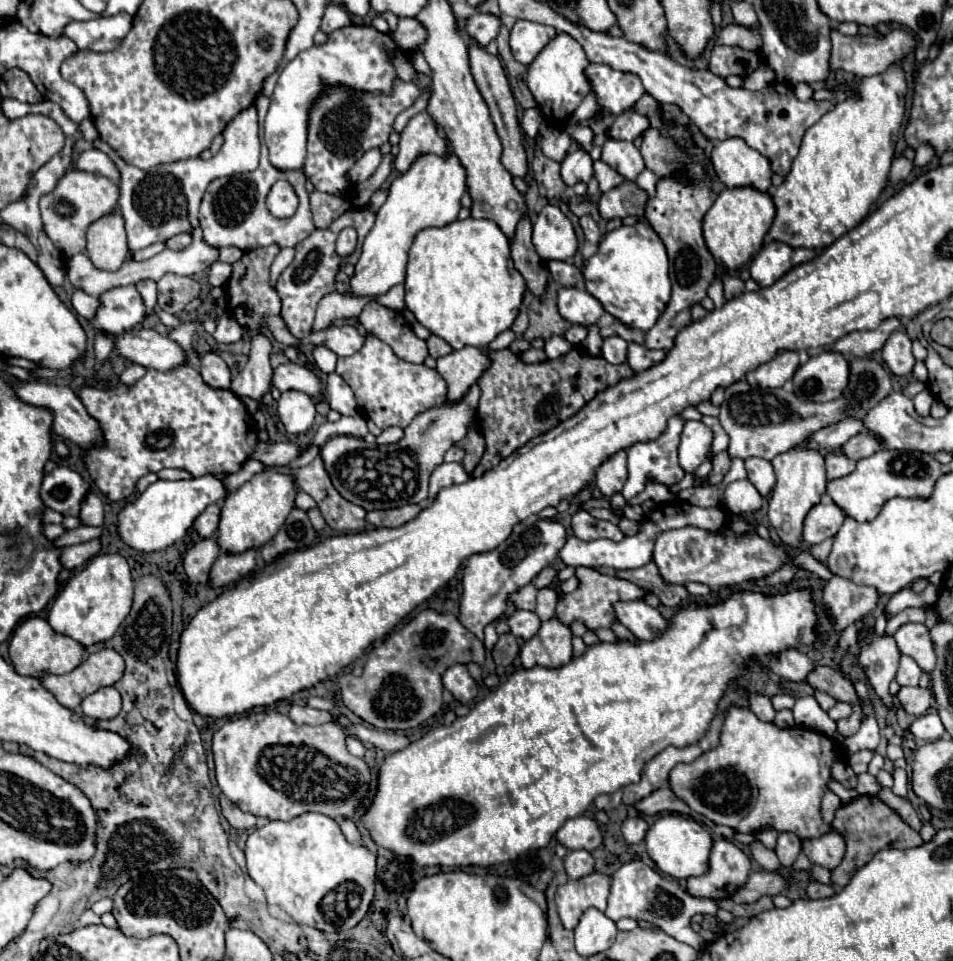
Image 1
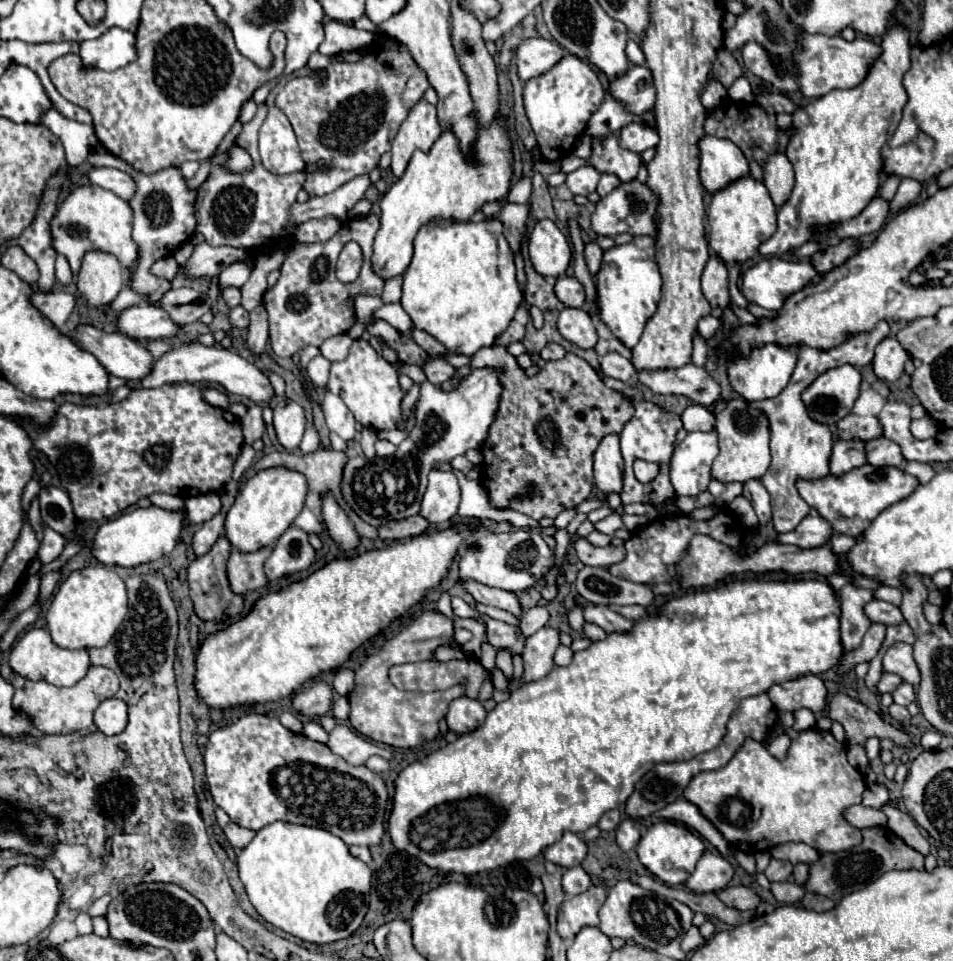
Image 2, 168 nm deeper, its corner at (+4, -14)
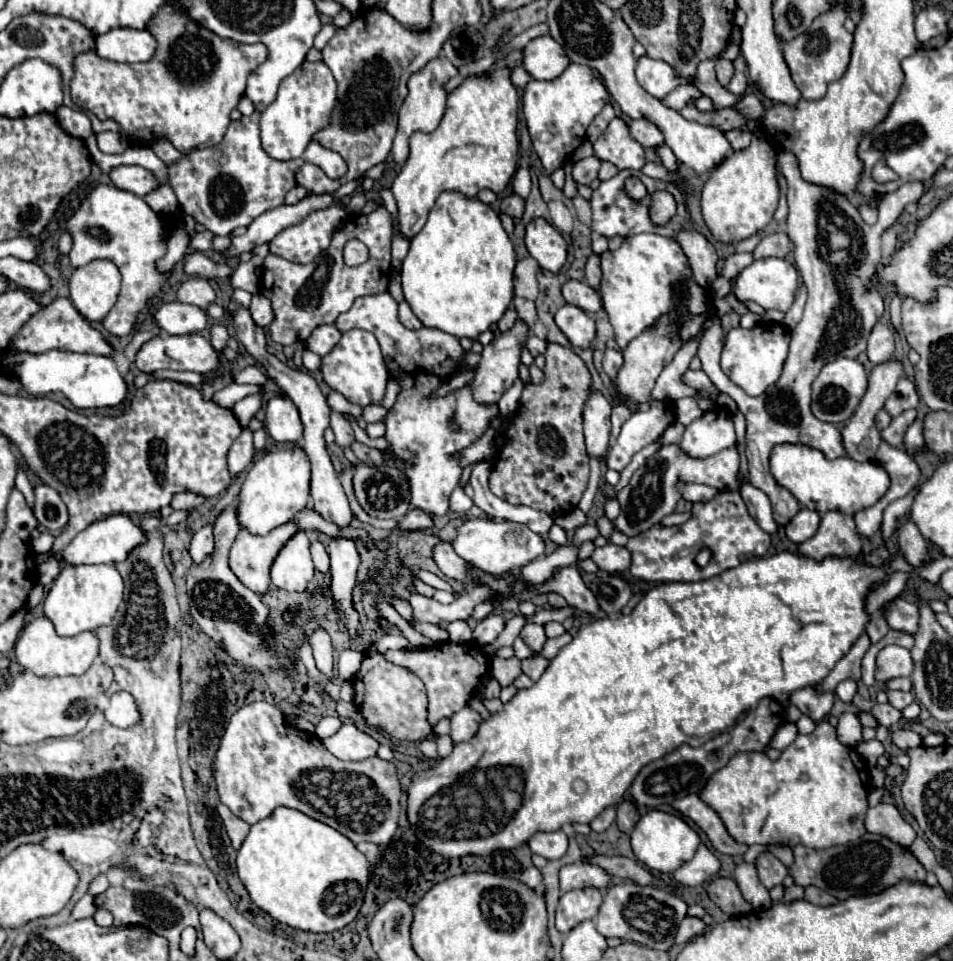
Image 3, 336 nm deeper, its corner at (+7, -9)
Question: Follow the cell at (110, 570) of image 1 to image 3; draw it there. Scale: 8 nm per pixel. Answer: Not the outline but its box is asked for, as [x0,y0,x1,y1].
[44,565,124,635]

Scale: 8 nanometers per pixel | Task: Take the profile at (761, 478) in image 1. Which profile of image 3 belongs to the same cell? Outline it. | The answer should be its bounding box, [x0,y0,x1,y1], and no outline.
[740,481,778,535]

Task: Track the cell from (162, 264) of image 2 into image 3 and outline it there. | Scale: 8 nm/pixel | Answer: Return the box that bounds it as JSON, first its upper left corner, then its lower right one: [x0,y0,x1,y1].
[184,251,232,277]

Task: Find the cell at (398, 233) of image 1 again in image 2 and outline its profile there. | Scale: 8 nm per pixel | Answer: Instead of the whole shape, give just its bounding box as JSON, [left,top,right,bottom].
[373,116,513,278]

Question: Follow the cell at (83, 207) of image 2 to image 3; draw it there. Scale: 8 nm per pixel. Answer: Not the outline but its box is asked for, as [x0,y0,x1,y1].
[66,185,168,335]

